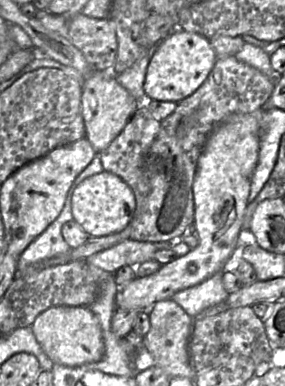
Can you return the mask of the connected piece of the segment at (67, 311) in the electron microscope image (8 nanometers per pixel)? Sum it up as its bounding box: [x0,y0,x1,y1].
[31,306,105,367]

